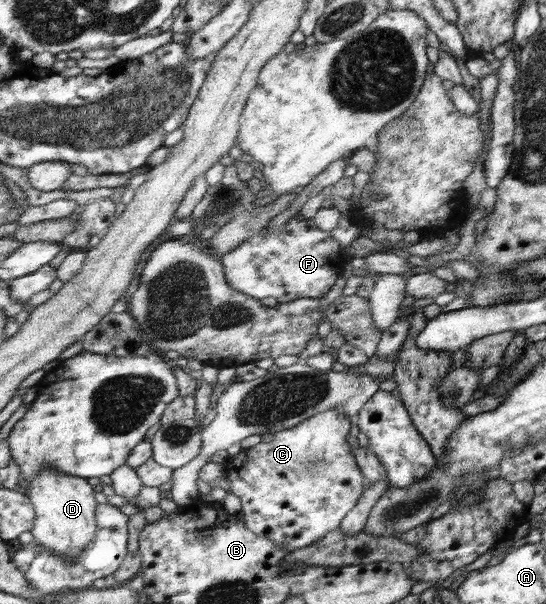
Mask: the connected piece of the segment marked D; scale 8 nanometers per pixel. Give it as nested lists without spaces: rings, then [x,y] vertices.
[[[44,467],[30,481],[29,486],[27,497],[32,501],[35,510],[34,528],[30,530],[34,540],[50,549],[52,553],[76,562],[78,555],[94,540],[100,528],[92,486],[84,478],[60,473],[50,467]]]

